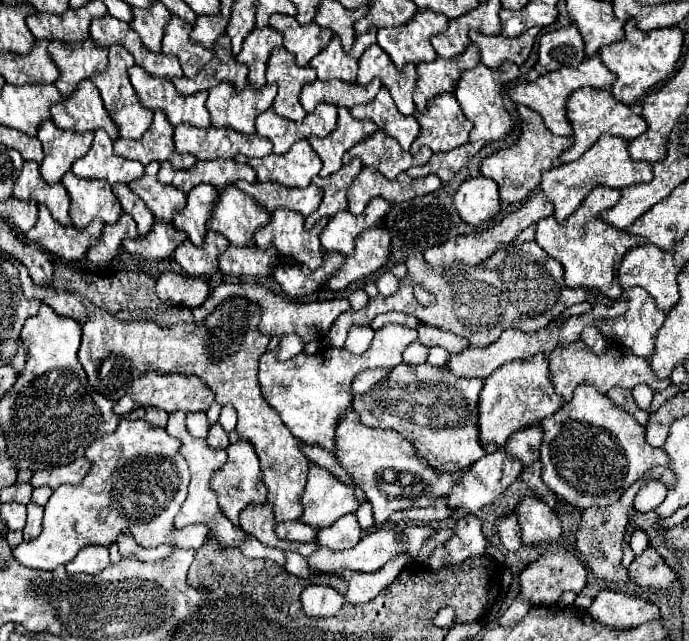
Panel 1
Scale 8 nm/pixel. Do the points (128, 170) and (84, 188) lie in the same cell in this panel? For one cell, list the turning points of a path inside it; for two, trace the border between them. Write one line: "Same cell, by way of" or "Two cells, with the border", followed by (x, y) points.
Two cells, with the border (71, 170), (75, 175), (77, 175), (77, 177), (85, 179), (105, 180), (108, 181), (112, 186)

